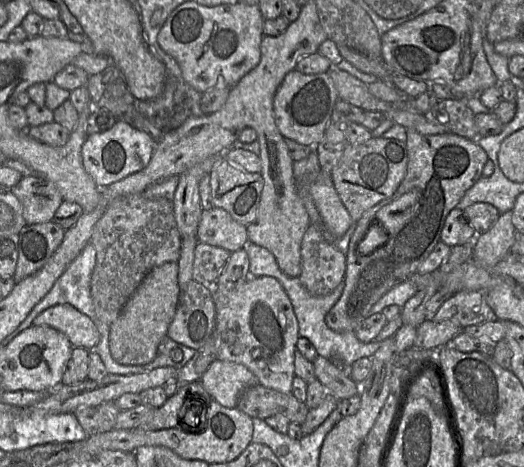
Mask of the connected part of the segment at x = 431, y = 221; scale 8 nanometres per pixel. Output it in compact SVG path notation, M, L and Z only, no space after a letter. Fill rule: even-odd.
M409 128L405 143L408 163L403 181L391 197L366 210L355 222L355 230L345 255L344 290L325 317L327 326L336 332L355 332L370 316L372 306L385 293L418 272L419 265L441 241L441 232L447 215L457 207L465 192L482 177L483 168L489 160L486 151L477 141L453 133L423 135ZM410 191L418 195L411 217L393 231L389 231L388 240L380 247L366 256L359 255L357 246L367 236L370 226L378 223L377 212Z

